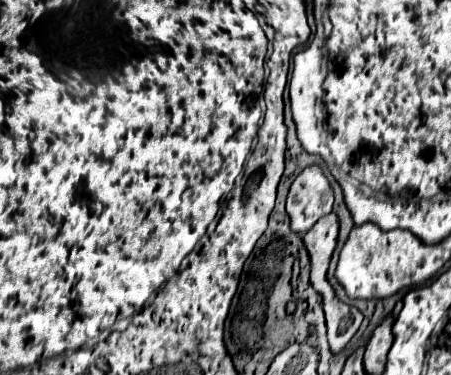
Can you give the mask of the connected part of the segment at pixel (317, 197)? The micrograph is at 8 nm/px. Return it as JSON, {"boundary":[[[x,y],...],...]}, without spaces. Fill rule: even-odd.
{"boundary":[[[307,167],[291,183],[287,195],[287,213],[291,219],[291,231],[309,231],[323,215],[333,209],[333,189],[319,167]]]}

